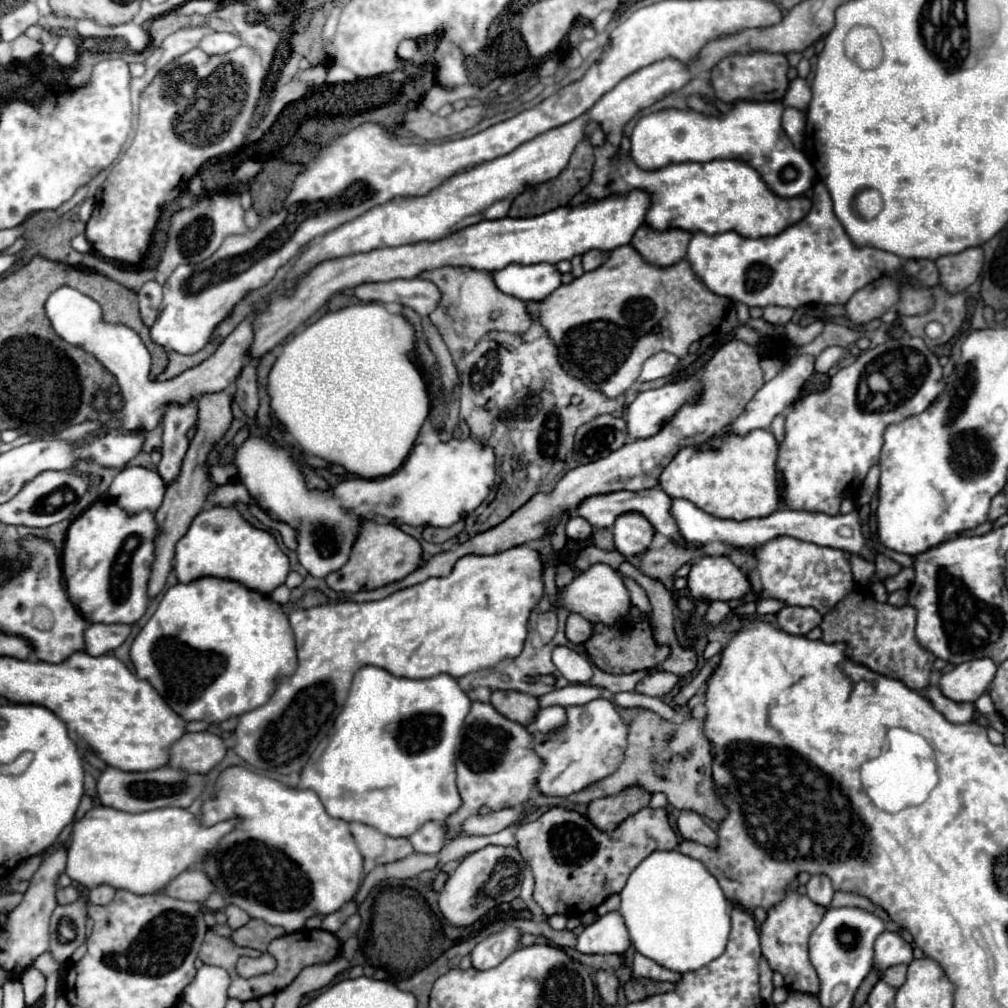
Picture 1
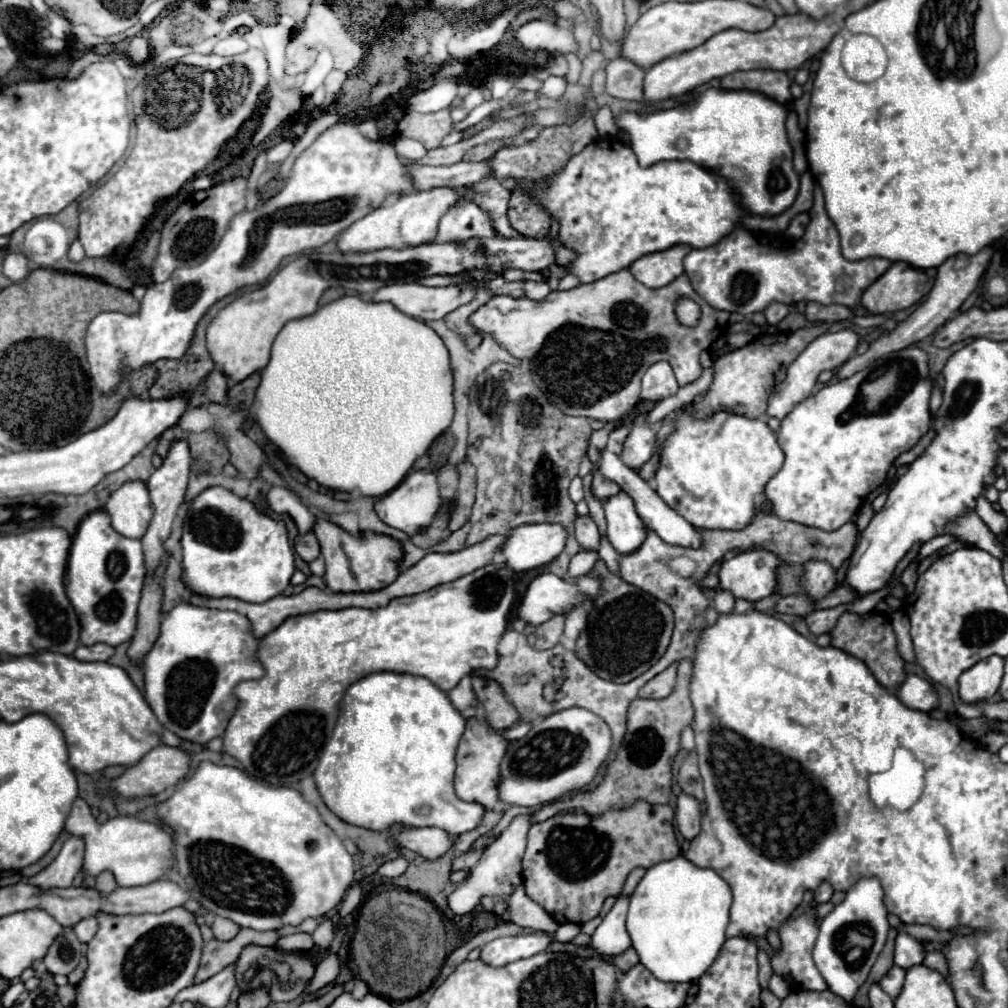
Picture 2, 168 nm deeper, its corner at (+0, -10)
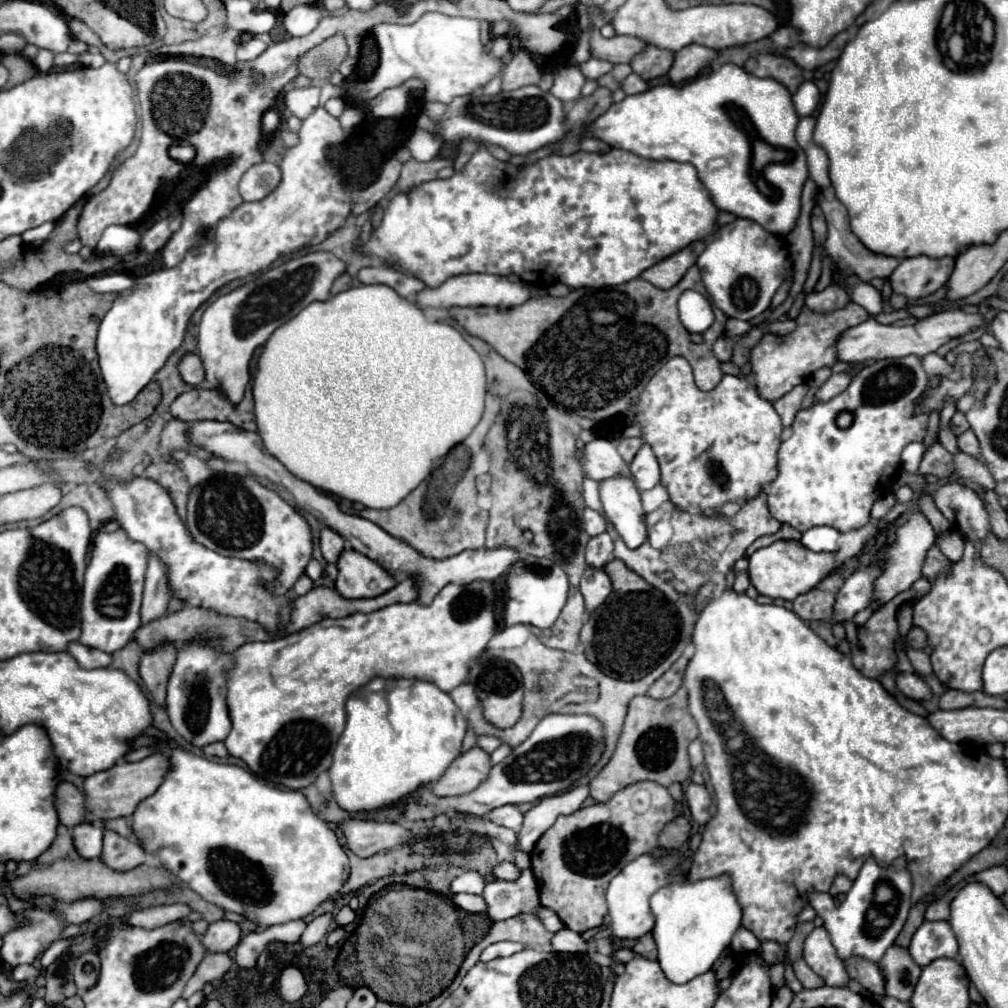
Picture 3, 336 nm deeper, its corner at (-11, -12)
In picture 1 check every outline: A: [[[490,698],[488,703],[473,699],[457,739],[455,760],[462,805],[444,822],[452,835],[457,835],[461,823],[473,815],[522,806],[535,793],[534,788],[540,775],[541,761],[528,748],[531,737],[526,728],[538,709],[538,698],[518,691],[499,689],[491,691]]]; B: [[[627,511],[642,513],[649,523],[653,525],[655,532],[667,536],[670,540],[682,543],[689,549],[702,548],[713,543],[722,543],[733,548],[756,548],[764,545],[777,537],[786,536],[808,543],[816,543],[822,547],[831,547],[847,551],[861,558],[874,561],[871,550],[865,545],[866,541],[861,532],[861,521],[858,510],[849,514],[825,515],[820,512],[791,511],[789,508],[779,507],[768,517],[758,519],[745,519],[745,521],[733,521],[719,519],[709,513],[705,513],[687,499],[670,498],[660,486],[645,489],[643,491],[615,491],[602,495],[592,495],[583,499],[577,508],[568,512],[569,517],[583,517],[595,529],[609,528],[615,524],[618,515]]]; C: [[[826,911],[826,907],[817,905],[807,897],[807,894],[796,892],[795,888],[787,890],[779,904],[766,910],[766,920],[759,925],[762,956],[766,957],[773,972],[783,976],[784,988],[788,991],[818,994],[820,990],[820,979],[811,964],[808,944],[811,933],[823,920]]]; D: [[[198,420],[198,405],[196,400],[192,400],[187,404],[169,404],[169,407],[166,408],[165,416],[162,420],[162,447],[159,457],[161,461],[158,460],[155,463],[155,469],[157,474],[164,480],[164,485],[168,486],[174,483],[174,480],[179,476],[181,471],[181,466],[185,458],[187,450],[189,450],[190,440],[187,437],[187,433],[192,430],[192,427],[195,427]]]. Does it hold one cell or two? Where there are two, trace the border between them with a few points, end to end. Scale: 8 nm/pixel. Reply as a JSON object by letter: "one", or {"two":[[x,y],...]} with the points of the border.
{"A":{"two":[[490,702],[500,714],[525,726]]},"B":{"two":[[671,498],[670,516],[677,527],[680,542]]},"C":"one","D":"one"}

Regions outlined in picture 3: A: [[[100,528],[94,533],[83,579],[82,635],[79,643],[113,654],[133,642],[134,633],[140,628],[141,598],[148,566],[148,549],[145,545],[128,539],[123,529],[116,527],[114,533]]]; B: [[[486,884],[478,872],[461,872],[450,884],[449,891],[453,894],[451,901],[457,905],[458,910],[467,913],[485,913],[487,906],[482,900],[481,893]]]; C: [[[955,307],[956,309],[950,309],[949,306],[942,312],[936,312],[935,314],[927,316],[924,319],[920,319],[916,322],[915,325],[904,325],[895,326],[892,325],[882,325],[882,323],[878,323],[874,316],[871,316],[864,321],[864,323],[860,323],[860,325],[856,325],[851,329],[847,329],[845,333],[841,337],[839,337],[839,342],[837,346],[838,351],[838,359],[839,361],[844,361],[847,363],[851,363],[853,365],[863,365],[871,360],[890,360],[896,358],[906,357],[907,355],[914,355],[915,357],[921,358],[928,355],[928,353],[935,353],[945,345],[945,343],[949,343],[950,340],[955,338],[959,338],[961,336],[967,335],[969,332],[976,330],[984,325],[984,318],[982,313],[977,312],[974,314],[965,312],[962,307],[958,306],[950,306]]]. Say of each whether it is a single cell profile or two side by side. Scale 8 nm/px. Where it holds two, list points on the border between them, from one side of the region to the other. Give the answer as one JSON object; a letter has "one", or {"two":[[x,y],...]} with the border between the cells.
{"A":"one","B":{"two":[[453,894],[455,892],[468,892],[480,895]]},"C":"one"}

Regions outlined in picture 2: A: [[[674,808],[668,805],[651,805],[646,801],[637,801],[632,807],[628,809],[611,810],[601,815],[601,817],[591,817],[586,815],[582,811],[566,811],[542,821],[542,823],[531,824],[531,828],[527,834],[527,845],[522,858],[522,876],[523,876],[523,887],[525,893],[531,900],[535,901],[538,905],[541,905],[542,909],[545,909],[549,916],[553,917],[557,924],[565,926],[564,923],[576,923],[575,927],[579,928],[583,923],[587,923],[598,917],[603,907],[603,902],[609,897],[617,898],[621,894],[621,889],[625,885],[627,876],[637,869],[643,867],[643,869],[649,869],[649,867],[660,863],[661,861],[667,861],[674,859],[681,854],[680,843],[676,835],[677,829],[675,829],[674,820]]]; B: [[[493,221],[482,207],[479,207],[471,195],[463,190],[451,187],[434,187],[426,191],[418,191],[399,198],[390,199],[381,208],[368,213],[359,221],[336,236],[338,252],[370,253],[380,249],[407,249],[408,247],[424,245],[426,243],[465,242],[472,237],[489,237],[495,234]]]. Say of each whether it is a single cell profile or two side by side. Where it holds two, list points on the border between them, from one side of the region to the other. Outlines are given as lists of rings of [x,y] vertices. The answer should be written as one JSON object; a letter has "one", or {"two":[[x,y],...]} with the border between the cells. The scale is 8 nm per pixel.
{"A":"one","B":{"two":[[473,202],[469,200],[460,201],[444,214],[438,222],[434,242]]}}

